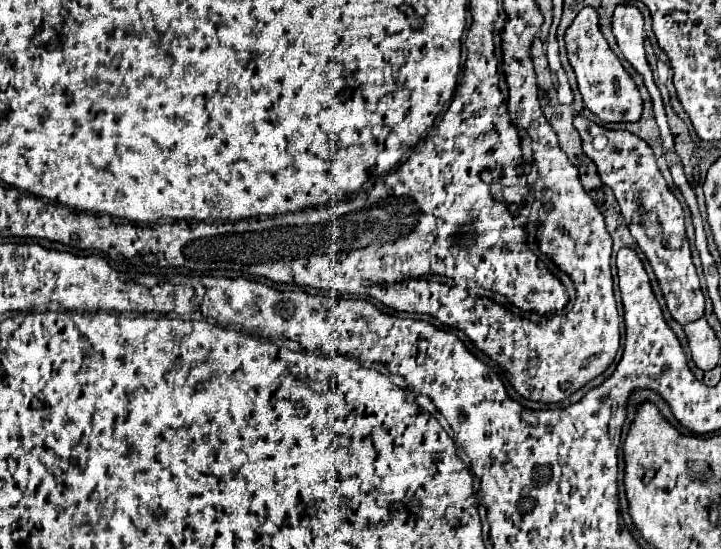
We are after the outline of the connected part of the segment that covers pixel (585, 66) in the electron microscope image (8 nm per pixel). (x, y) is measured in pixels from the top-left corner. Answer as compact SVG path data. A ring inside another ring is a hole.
M585 7L579 11L575 21L565 33L569 63L577 75L581 97L589 111L593 111L605 123L633 123L641 119L643 101L639 89L631 75L623 69L617 55L609 49L601 29L599 29L599 13L595 7Z

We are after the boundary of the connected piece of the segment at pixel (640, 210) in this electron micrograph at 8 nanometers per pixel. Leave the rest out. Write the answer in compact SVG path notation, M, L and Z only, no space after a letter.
M575 115L573 125L583 139L583 151L595 161L601 181L613 189L621 213L625 221L629 221L627 225L633 239L649 259L669 313L677 323L693 323L701 319L705 309L705 297L699 287L699 277L691 259L689 239L685 235L683 207L663 181L651 147L641 137L629 131L605 129L583 115Z

